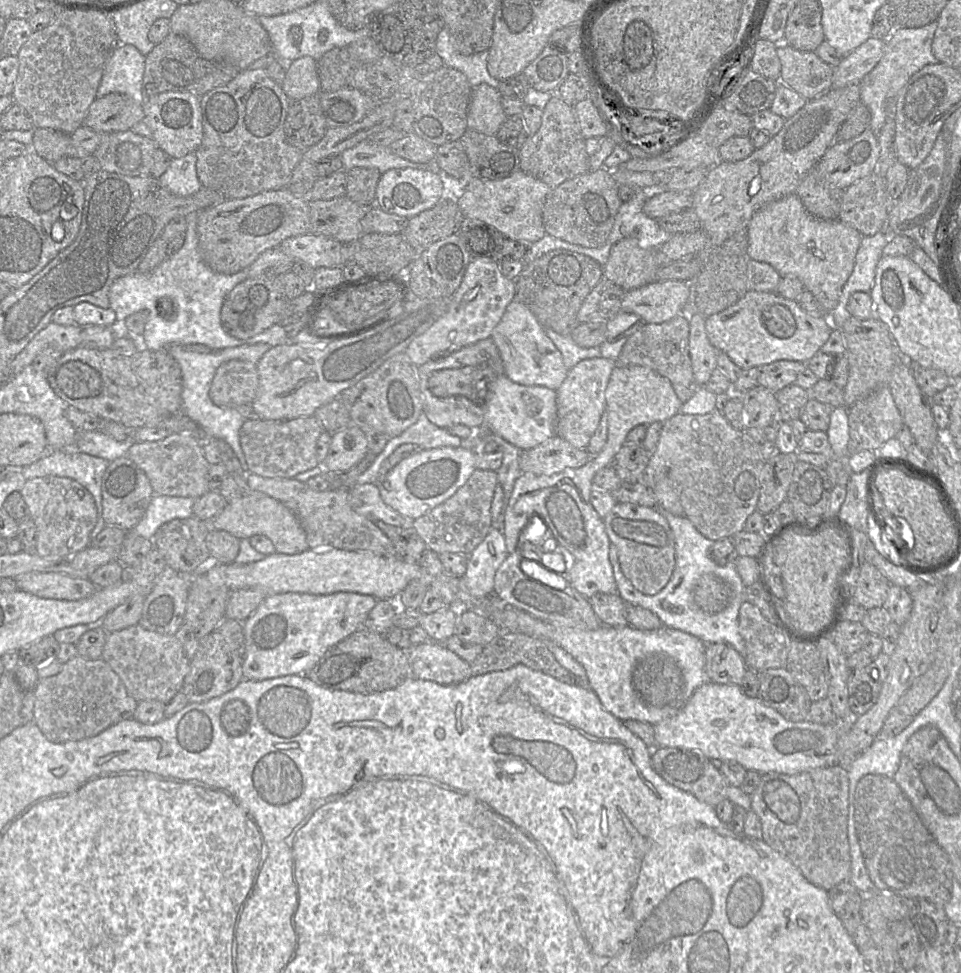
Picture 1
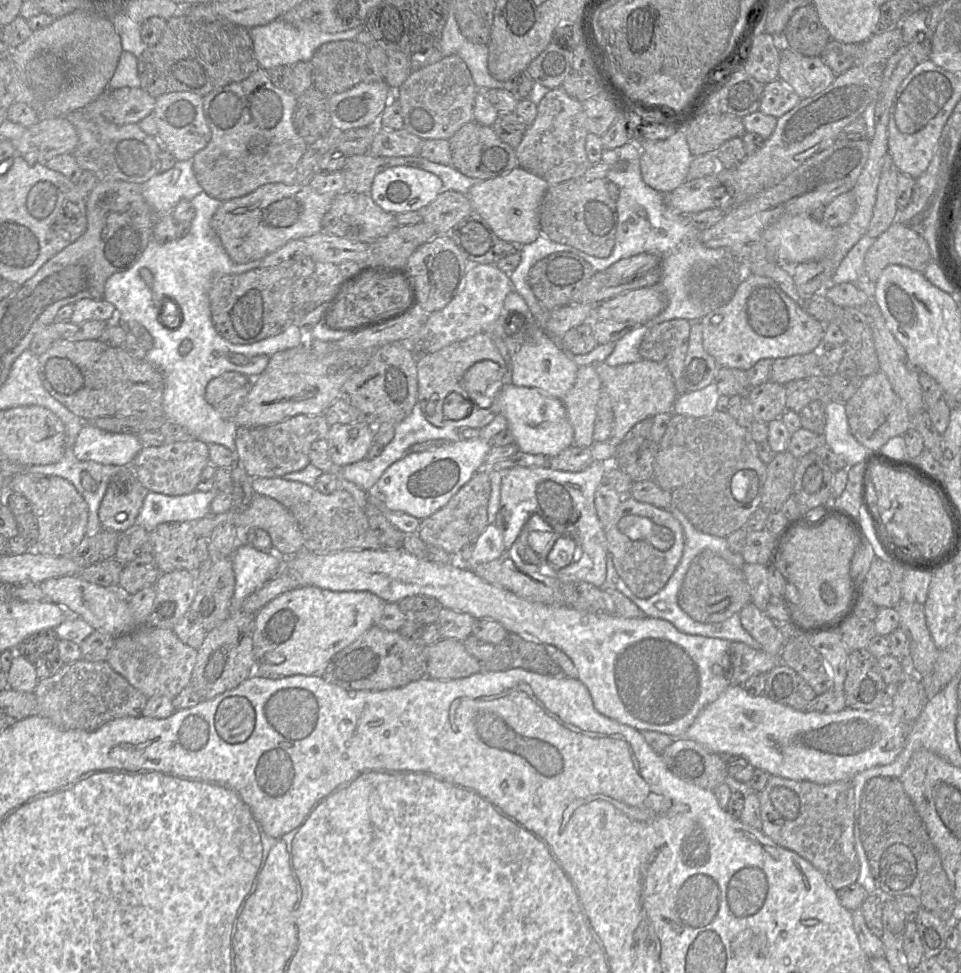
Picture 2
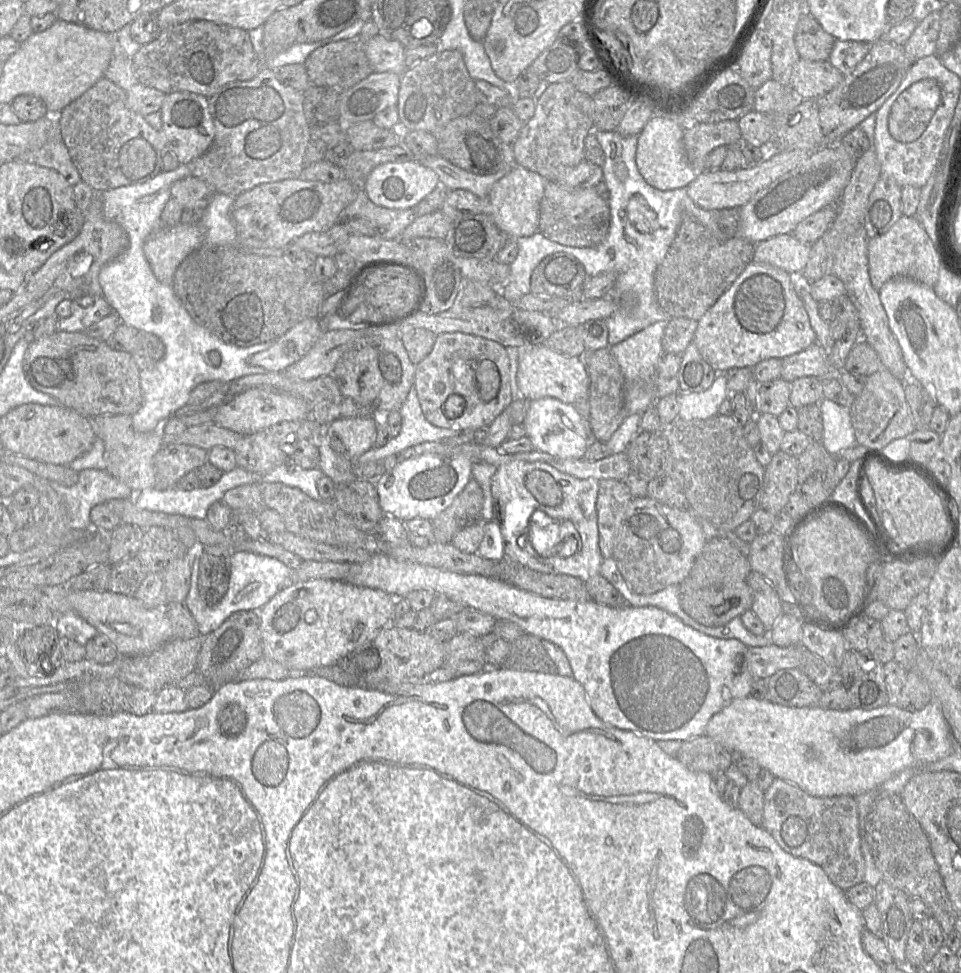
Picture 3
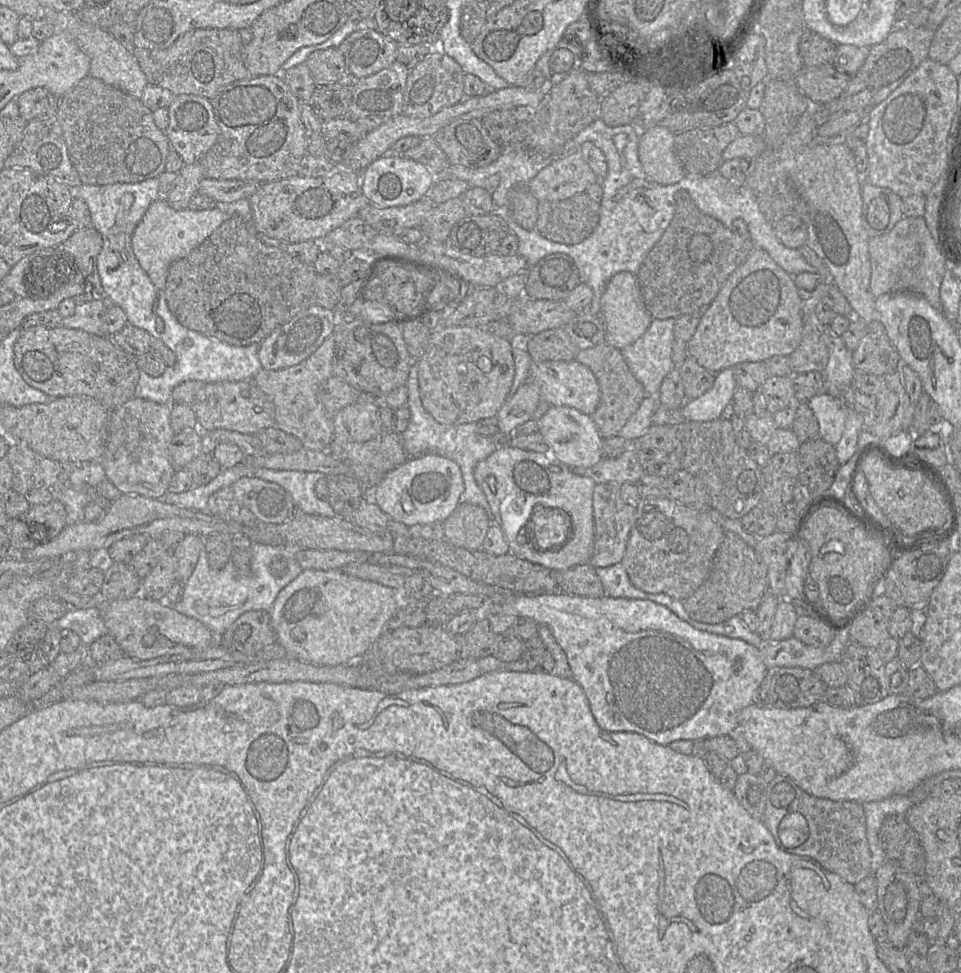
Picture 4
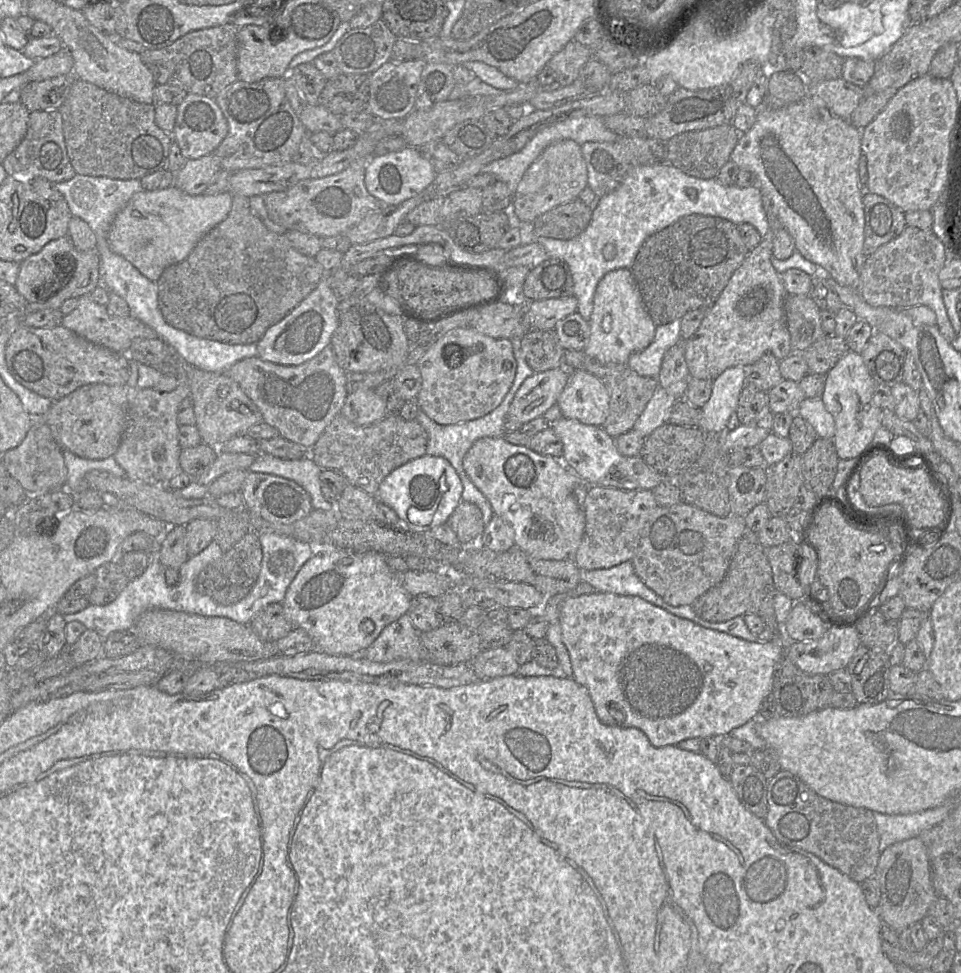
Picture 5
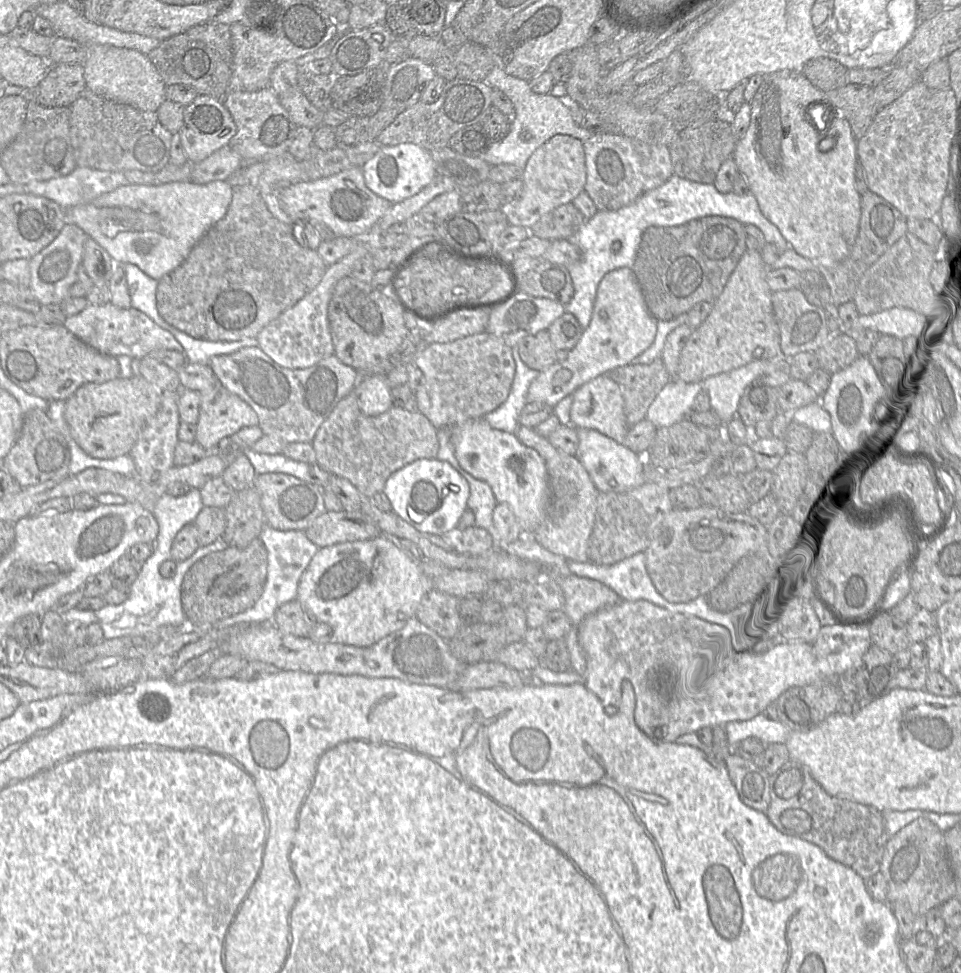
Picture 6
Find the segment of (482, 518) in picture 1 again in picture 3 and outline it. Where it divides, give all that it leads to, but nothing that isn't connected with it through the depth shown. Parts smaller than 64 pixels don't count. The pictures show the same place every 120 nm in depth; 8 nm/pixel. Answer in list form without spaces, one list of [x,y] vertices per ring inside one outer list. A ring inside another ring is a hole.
[[[471,478],[450,506],[431,520],[431,542],[451,544],[452,538],[461,529],[481,520],[483,502],[483,491],[478,482]]]

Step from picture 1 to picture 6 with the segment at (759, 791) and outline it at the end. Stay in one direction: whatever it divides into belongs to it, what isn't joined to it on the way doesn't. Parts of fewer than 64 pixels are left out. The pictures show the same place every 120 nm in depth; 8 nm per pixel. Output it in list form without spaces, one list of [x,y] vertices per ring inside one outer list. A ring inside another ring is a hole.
[[[788,760],[769,777],[770,804],[765,812],[770,822],[783,834],[795,836],[820,847],[828,857],[853,869],[864,880],[880,871],[885,846],[883,814],[876,808],[829,795],[812,777],[807,766]]]

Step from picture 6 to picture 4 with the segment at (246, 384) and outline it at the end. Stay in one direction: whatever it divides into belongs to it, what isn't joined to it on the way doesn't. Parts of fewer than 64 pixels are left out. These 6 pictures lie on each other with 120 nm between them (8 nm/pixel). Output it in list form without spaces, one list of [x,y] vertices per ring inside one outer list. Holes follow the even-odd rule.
[[[333,333],[308,358],[297,365],[281,370],[261,369],[253,378],[253,383],[273,402],[275,426],[297,437],[303,448],[328,451],[333,440],[333,424],[318,398],[320,385],[333,375],[332,358],[335,348]]]

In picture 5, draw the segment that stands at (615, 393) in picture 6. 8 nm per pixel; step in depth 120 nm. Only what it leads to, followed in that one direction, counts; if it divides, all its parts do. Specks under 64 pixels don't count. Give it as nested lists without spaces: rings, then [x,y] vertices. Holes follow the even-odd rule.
[[[569,371],[567,384],[557,400],[562,416],[601,427],[609,415],[610,395],[606,386],[589,372]]]

